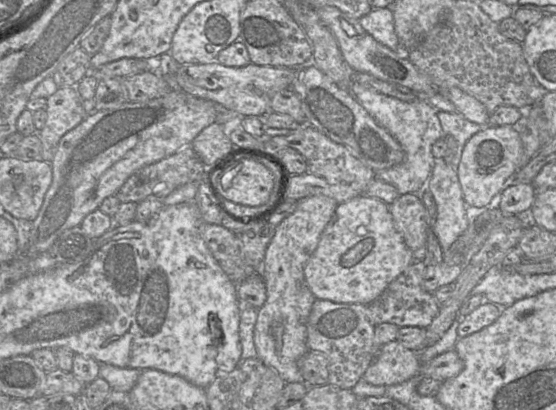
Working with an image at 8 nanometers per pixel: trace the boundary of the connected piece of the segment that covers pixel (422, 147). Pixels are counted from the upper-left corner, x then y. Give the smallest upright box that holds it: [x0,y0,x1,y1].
[351,82,457,195]

